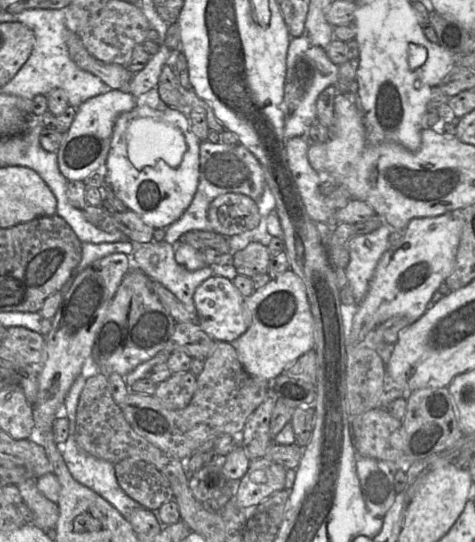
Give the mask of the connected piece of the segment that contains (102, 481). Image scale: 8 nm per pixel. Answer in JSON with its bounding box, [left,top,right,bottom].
[62,372,145,518]

